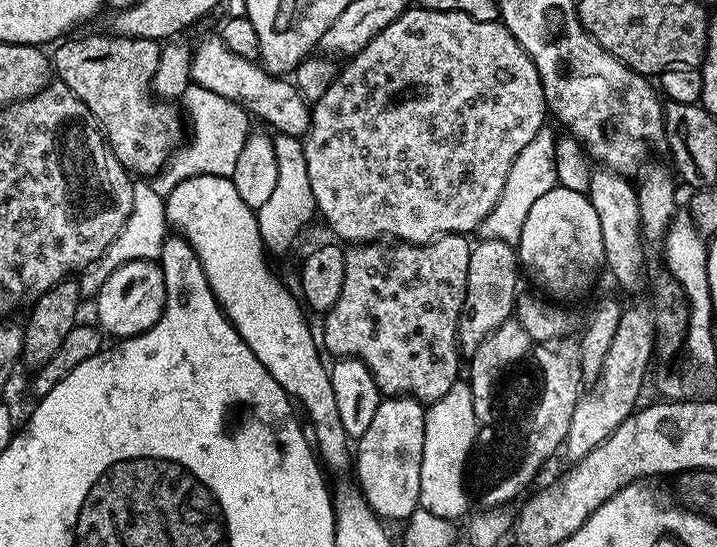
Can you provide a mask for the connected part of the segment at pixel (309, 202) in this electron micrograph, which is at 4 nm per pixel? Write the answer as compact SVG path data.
M277 133L273 137L275 158L278 159L278 182L270 198L256 210L259 234L269 251L286 249L301 232L302 228L315 217L316 203L310 190L309 174L306 171L303 143L294 136Z

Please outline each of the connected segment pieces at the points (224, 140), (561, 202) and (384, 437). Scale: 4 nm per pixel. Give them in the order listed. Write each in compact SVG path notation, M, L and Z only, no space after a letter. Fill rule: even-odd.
M191 83L180 100L184 103L183 111L186 114L188 112L190 116L190 120L188 119L190 142L176 148L164 167L149 181L152 190L163 198L168 196L178 182L188 180L190 177L214 174L215 177L230 178L237 161L236 153L245 145L250 130L249 113L240 104L230 102L212 90Z
M557 186L534 202L526 226L522 226L518 264L528 271L529 278L541 288L539 291L553 301L576 300L591 290L600 268L602 272L604 247L598 210L585 193Z
M389 396L381 399L378 410L370 422L366 434L358 438L360 445L354 448L354 479L360 486L360 494L376 516L404 522L413 511L420 507L419 479L423 454L423 428L425 405L412 396Z

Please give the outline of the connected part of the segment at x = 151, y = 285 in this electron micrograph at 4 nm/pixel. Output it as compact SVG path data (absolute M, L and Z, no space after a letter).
M132 260L118 266L110 278L102 286L100 293L94 298L96 304L96 320L105 333L112 338L137 336L164 313L164 275L160 272L159 263L155 260Z

